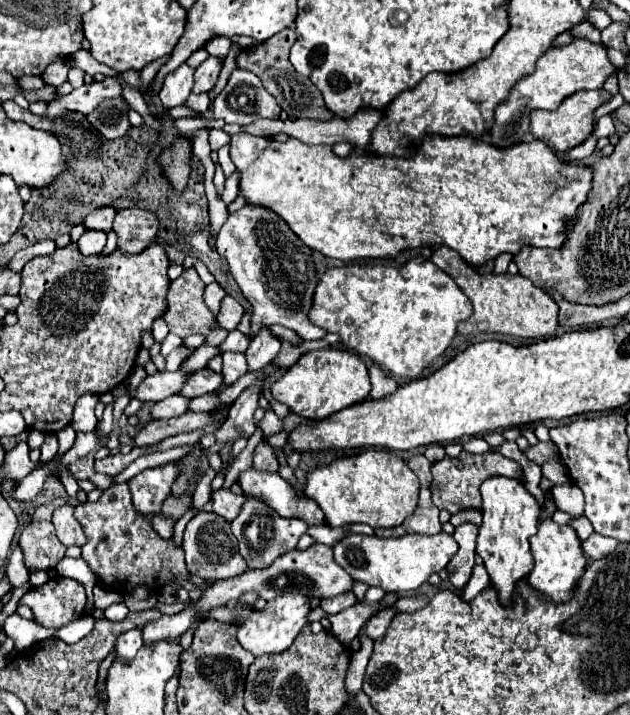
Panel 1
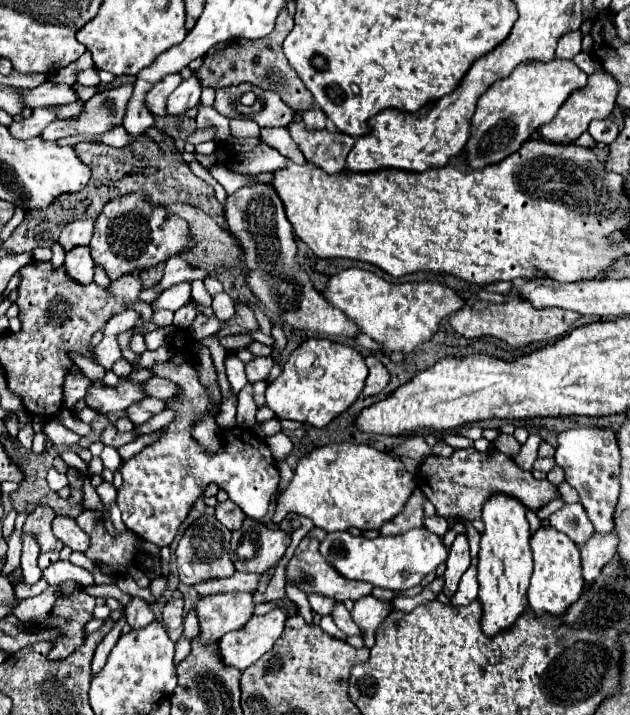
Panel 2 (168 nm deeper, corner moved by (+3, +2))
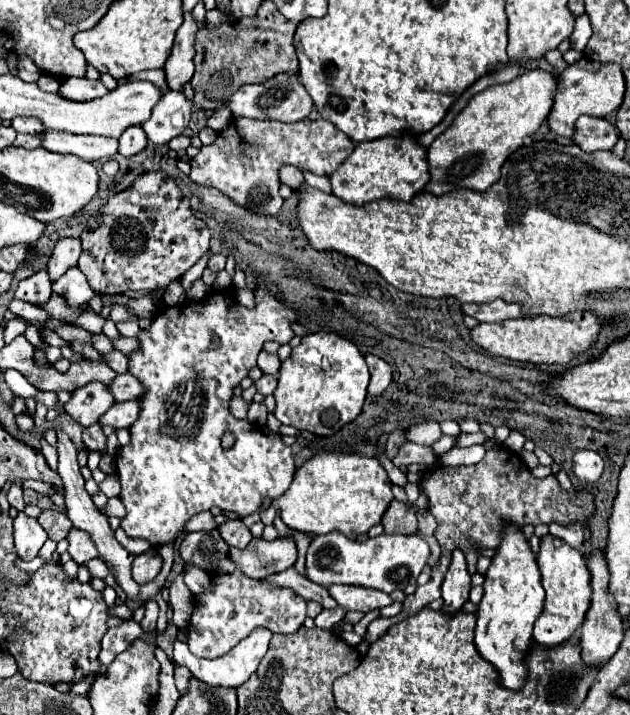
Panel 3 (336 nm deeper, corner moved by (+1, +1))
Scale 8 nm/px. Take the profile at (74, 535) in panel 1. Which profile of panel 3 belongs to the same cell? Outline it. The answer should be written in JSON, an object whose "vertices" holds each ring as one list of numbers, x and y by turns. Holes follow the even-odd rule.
{"vertices":[[72,527,66,539,68,539,68,543,70,543,68,553,72,555,72,559,74,559,78,565,82,565,82,563,86,563,86,561,98,557,98,551,96,551,92,539,88,537,88,533,82,533,82,531,78,531,76,527]]}

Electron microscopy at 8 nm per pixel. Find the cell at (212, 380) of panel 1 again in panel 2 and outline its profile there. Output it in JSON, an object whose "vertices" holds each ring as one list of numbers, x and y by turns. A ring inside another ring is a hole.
{"vertices":[[152,376,150,380,144,382,144,394,152,396,152,398,160,398,160,400,170,400,176,396,176,384,172,384,170,380,162,380]]}

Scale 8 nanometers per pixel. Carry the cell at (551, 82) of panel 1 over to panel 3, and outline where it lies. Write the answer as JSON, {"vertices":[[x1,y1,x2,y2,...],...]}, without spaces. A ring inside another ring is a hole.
{"vertices":[[528,69,510,83,492,85,476,93,456,115,454,123,428,147,430,181,424,191,442,195,456,187,470,187,474,191,490,189,490,185,498,181,504,161,548,119,558,87,558,75,542,69]]}

